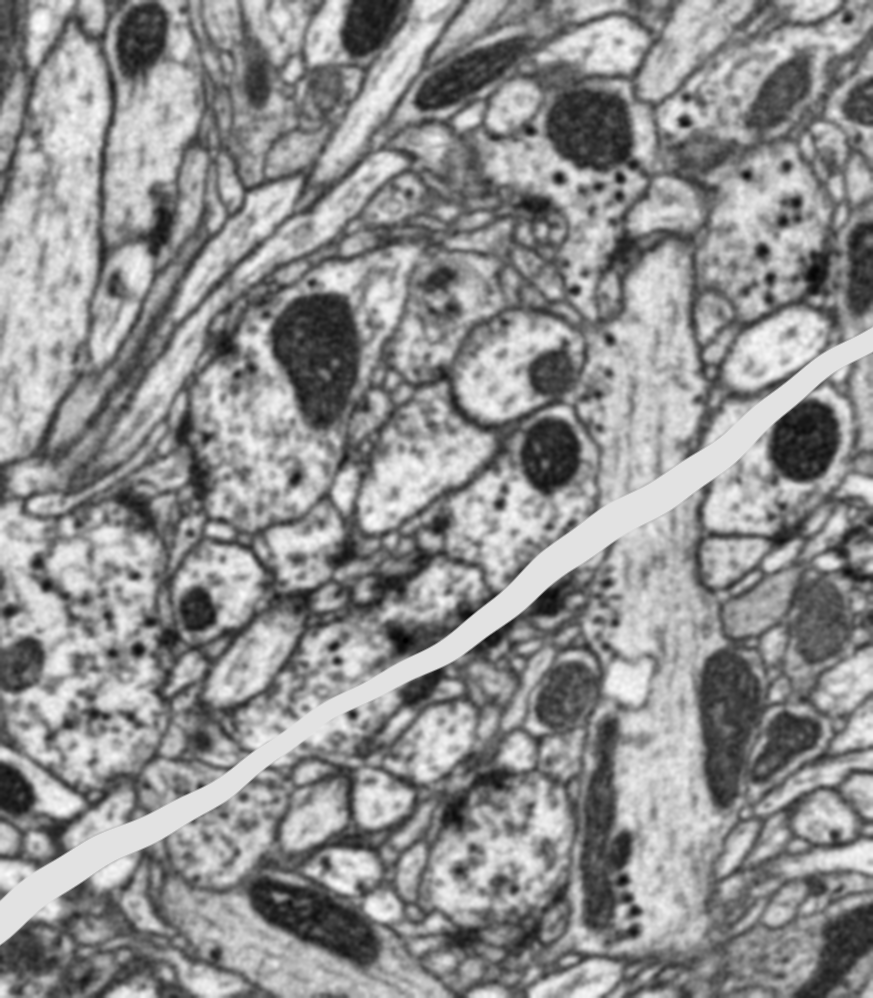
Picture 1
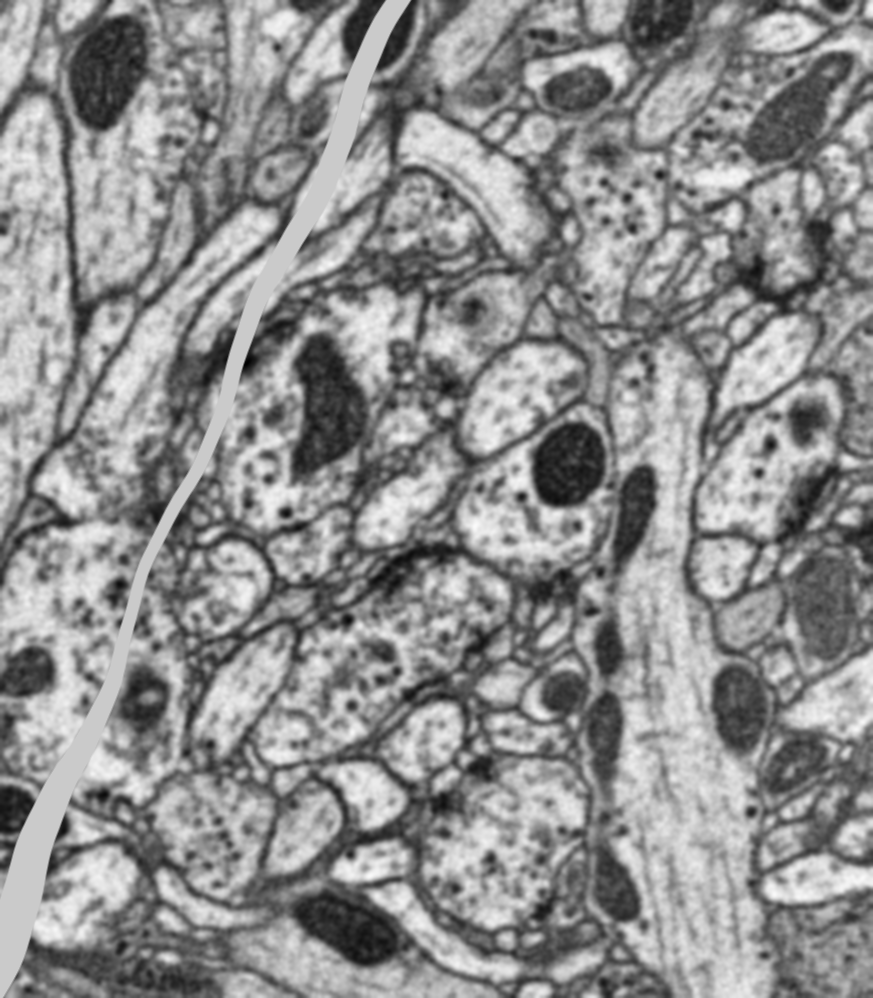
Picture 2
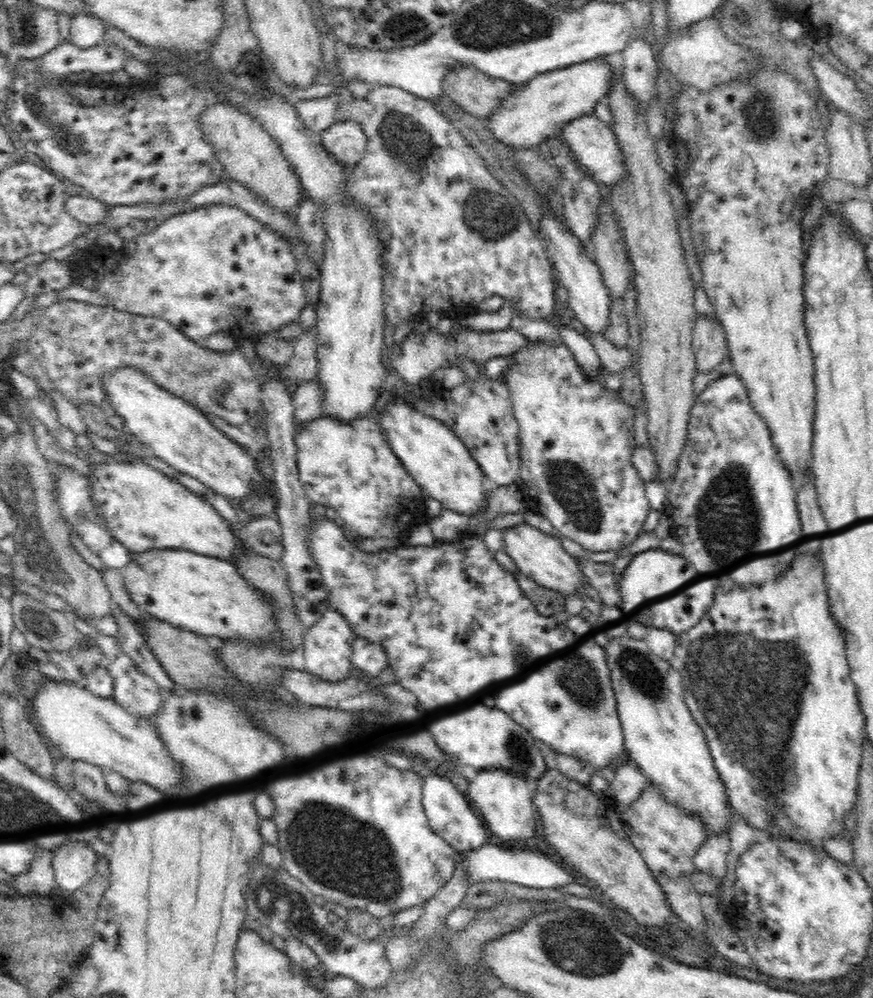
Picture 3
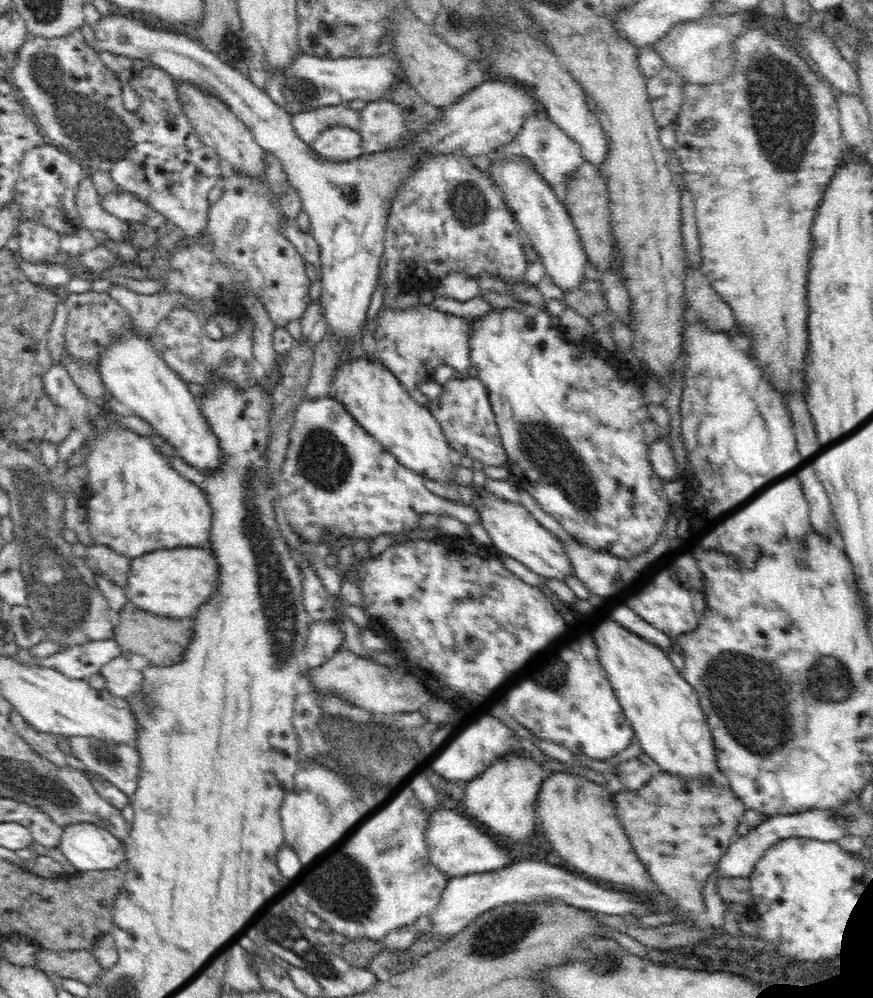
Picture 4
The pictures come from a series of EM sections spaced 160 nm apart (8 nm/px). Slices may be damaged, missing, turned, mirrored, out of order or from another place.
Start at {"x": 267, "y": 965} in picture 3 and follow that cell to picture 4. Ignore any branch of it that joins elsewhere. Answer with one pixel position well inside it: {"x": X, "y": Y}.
{"x": 238, "y": 975}

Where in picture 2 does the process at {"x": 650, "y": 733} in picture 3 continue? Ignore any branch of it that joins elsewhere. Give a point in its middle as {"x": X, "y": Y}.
{"x": 254, "y": 672}

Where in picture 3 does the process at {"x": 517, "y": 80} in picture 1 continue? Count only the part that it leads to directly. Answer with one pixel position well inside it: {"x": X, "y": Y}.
{"x": 347, "y": 140}

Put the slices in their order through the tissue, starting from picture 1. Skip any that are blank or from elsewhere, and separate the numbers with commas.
1, 2, 4, 3

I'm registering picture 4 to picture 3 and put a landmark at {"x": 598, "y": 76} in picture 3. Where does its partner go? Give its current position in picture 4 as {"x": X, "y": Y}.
{"x": 592, "y": 72}

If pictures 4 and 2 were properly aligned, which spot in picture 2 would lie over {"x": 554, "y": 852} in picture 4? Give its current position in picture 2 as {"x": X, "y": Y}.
{"x": 322, "y": 864}

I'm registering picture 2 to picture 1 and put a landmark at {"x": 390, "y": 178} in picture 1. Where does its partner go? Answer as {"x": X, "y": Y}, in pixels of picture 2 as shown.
{"x": 414, "y": 190}

